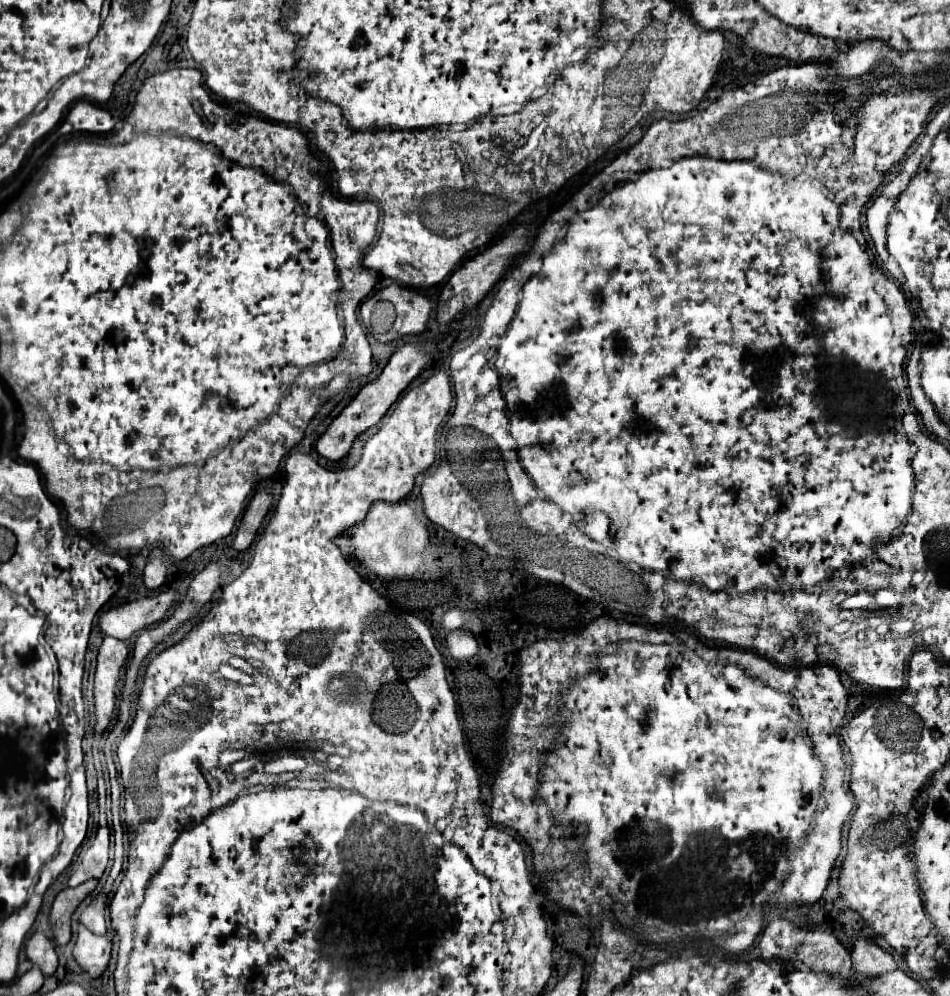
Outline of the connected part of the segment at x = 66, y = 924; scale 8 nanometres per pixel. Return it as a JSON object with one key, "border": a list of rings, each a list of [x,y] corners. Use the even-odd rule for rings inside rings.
{"border":[[[88,880],[76,888],[66,888],[62,890],[54,904],[52,904],[52,914],[50,914],[50,926],[52,934],[56,938],[56,944],[68,944],[72,938],[72,914],[80,906],[80,902],[96,888],[98,880]]]}

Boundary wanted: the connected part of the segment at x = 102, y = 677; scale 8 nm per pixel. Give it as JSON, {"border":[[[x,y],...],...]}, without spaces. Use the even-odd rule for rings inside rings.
{"border":[[[106,636],[98,650],[98,666],[94,676],[94,706],[96,706],[96,732],[104,732],[114,712],[114,688],[120,678],[120,670],[128,658],[128,644]]]}

